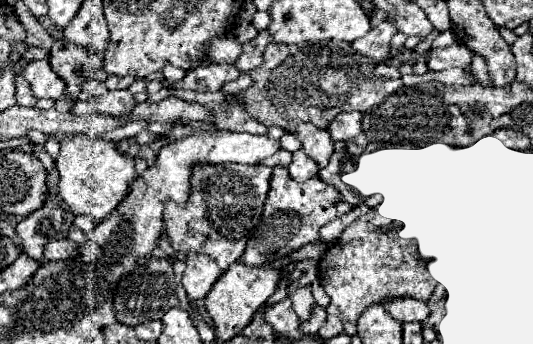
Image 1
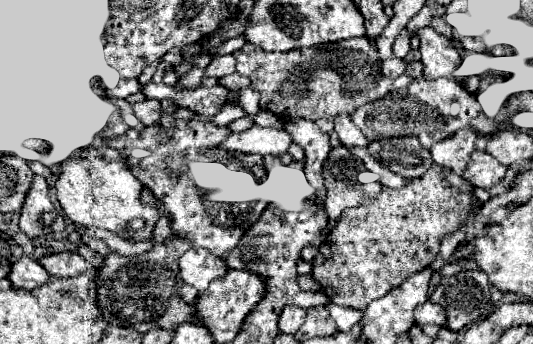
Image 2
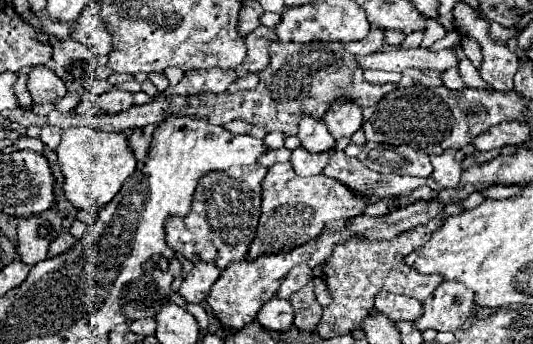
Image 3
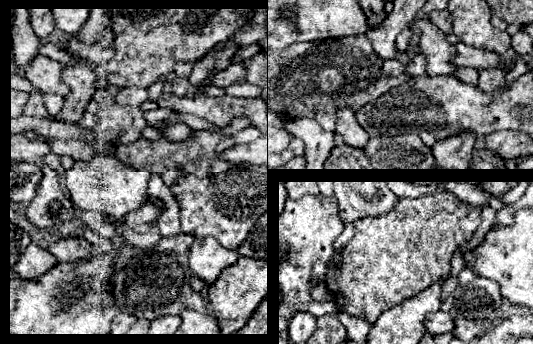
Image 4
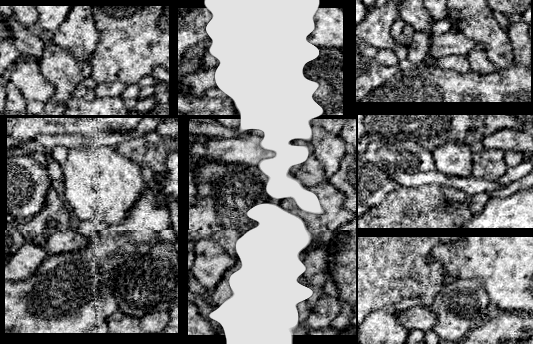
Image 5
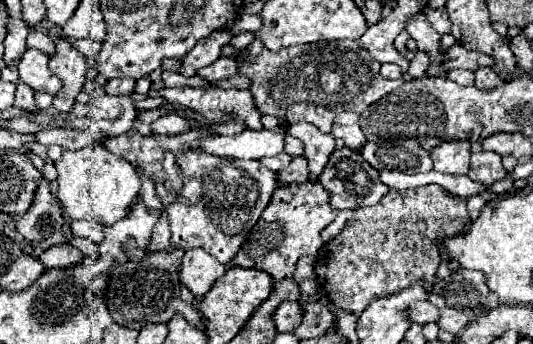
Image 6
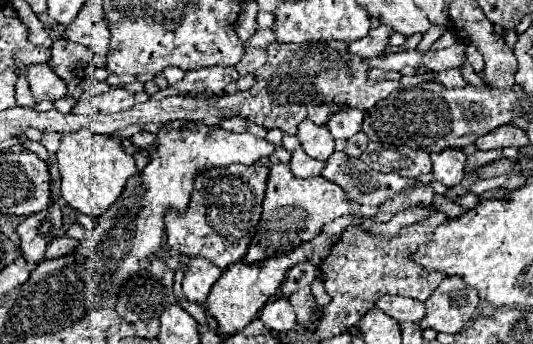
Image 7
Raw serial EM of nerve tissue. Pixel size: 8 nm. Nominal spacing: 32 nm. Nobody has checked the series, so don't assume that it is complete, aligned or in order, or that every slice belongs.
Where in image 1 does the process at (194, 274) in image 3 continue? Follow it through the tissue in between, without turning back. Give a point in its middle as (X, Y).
(201, 272)

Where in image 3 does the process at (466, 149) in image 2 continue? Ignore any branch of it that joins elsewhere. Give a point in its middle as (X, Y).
(447, 169)

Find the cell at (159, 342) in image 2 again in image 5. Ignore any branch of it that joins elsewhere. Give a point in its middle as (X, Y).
(154, 323)

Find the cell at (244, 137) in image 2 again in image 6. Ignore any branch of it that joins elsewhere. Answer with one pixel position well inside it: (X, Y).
(251, 145)

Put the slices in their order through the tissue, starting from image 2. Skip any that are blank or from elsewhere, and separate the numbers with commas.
2, 4, 6, 5, 1, 7, 3

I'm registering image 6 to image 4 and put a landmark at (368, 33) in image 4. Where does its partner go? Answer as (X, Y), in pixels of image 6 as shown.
(367, 36)

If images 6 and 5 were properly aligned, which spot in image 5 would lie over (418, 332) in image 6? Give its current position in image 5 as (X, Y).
(420, 339)

